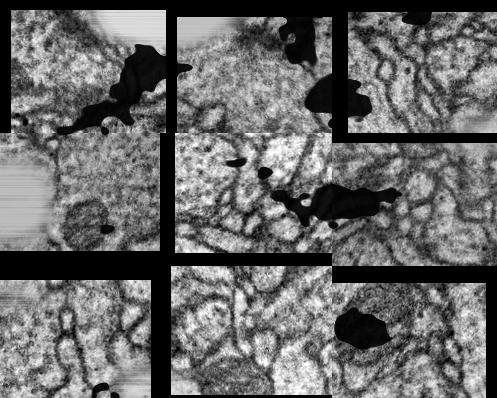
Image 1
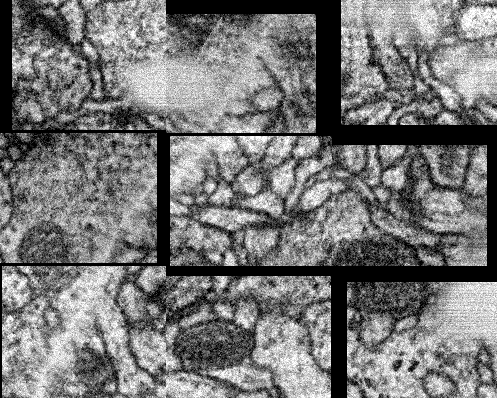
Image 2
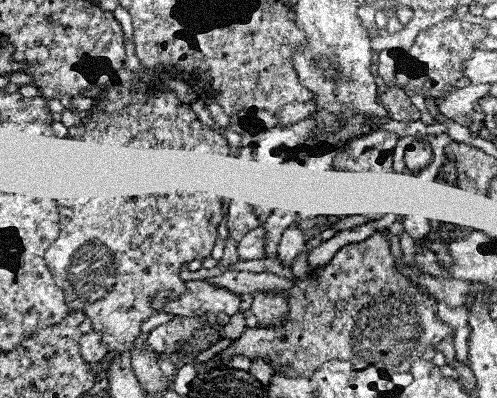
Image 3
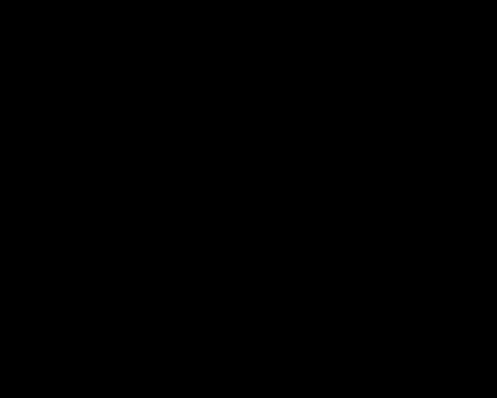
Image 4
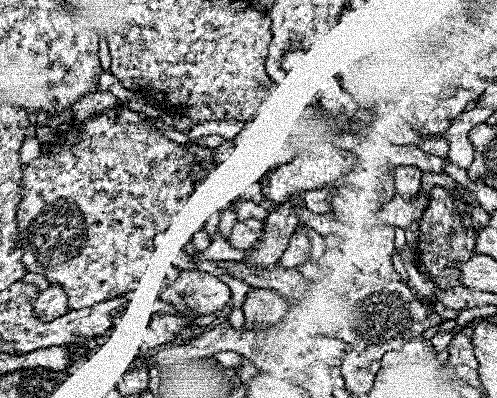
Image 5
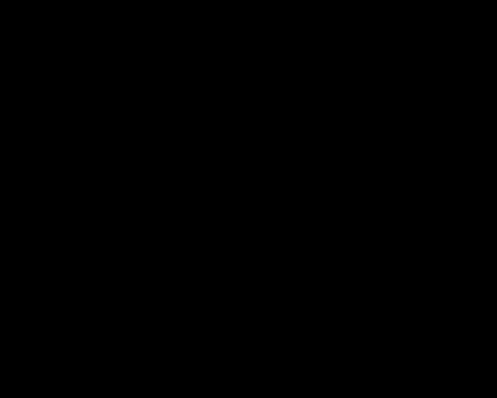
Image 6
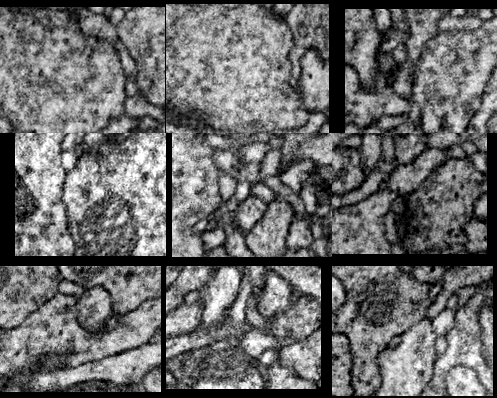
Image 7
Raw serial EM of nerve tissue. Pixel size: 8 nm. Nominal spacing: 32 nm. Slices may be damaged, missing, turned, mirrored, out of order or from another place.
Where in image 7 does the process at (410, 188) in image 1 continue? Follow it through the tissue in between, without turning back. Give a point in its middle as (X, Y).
(450, 78)

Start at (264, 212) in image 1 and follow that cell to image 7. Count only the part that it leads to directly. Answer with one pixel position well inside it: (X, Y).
(248, 213)

